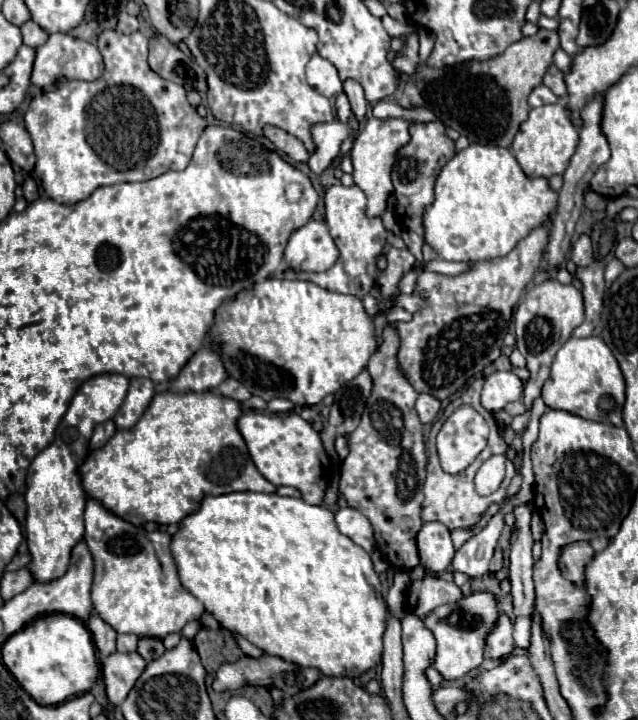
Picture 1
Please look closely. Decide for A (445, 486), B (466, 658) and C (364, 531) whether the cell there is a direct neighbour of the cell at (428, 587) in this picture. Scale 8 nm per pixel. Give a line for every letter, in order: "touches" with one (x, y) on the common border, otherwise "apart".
A: apart
B: touches (444, 604)
C: apart

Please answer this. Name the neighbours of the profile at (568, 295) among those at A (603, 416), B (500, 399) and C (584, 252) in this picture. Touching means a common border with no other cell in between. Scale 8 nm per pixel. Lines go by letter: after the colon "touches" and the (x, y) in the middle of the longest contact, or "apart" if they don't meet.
A: touches (551, 366)
B: touches (522, 391)
C: apart

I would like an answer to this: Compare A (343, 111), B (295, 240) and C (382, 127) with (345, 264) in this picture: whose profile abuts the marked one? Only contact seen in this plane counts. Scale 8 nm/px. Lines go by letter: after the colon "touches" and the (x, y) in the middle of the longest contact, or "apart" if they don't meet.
A: apart
B: touches (332, 265)
C: touches (367, 202)

